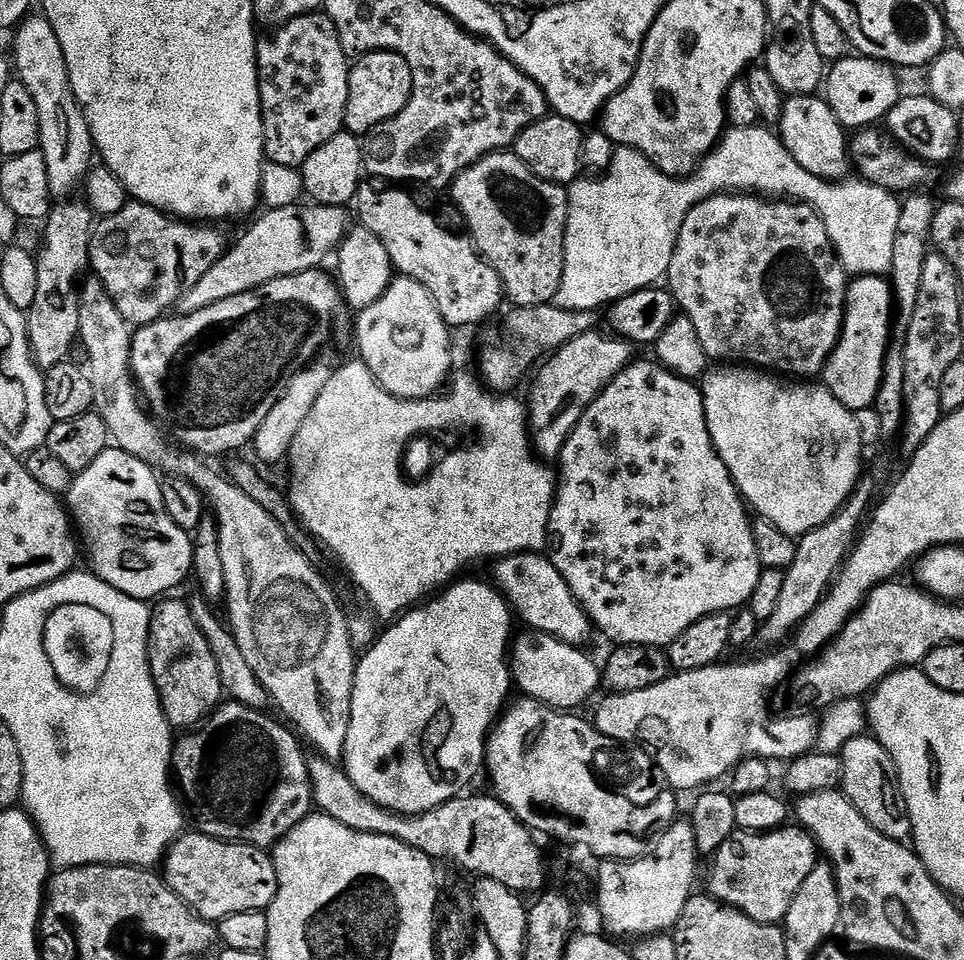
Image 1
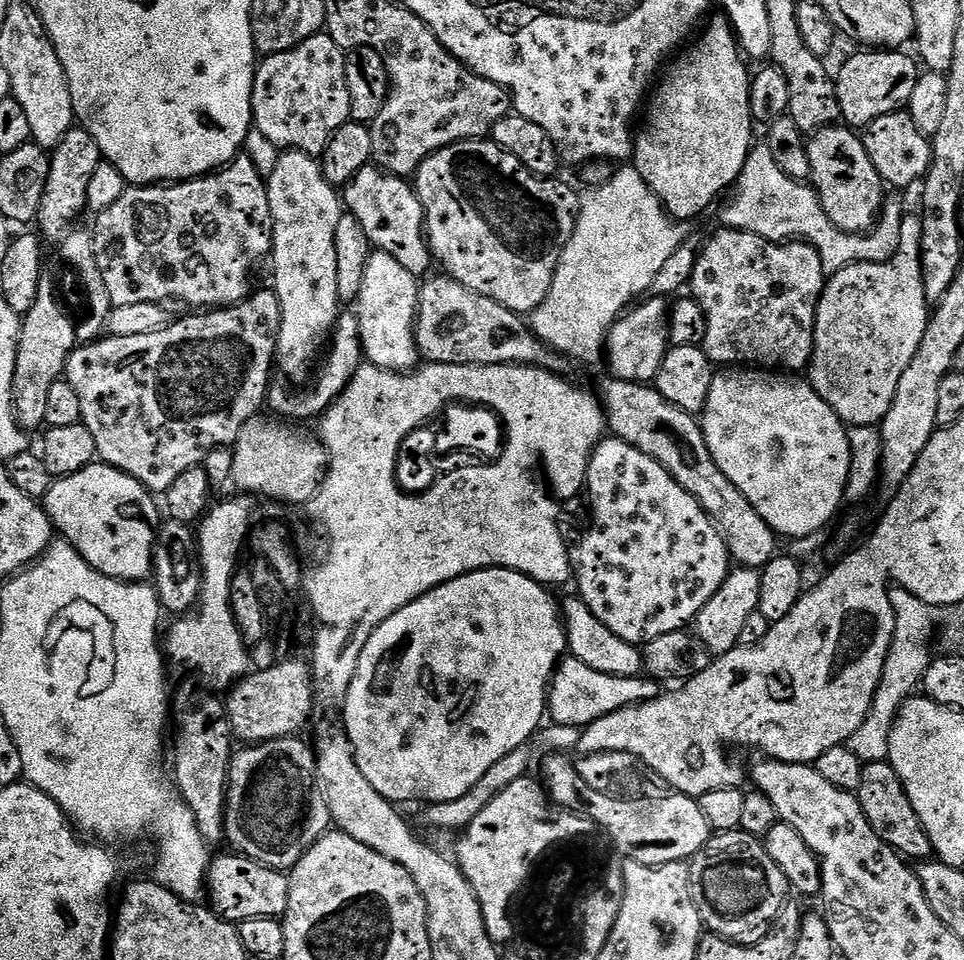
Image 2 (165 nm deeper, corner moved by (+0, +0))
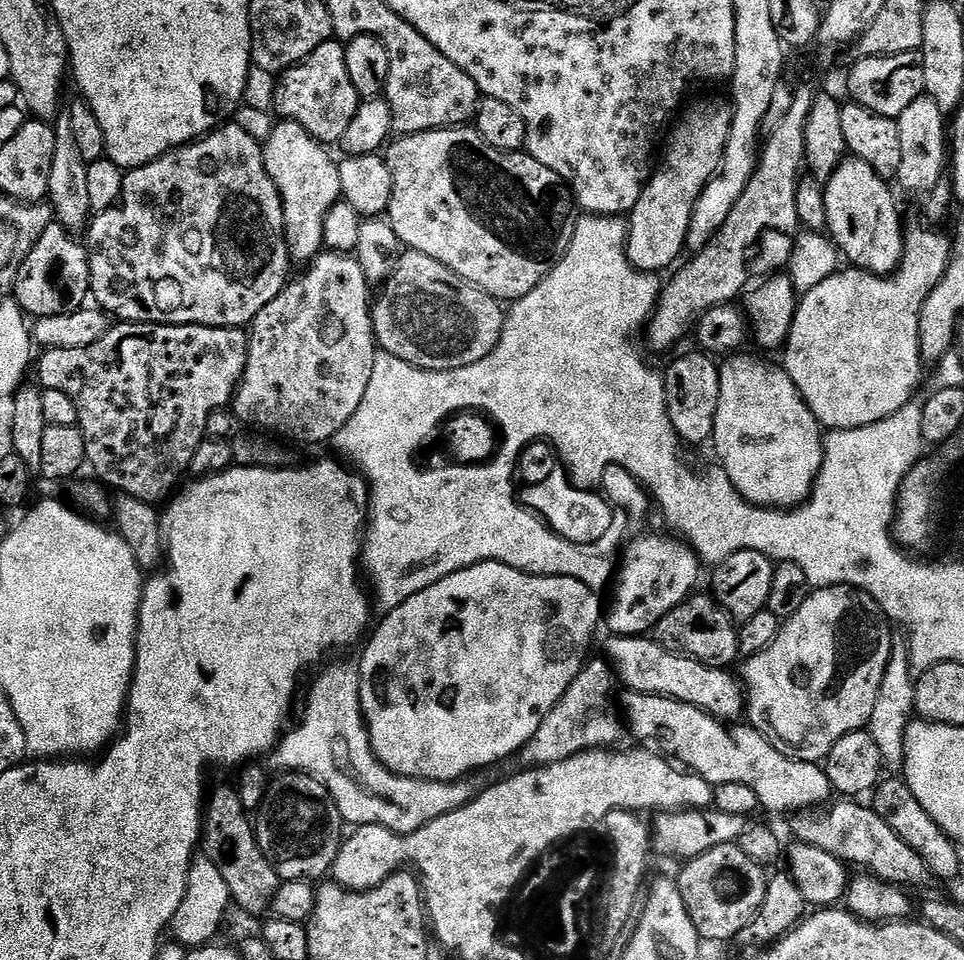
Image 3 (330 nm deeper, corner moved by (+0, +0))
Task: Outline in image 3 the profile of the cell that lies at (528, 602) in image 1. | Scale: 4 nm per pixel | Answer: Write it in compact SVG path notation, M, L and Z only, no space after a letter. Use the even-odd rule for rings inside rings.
M609 635L607 639L607 659L625 689L686 702L725 722L735 721L739 717L736 715L745 711L744 685L737 677L735 680L731 676L733 673L729 669L706 666L689 656L680 656L666 650L654 638Z

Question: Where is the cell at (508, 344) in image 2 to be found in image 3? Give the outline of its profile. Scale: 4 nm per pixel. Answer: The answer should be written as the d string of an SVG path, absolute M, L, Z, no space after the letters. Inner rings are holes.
M401 251L400 259L381 288L384 289L377 296L375 293L371 301L372 329L377 345L383 351L394 354L394 358L410 362L410 366L418 366L431 372L454 370L470 366L474 362L482 362L482 358L486 358L486 354L490 354L494 346L498 346L506 315L501 301L486 294L478 286L466 282L458 274L454 274L454 270L442 266L442 262L434 262L430 254Z

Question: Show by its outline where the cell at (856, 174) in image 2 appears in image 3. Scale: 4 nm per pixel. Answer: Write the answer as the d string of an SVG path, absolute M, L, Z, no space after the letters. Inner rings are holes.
M845 158L824 185L827 231L831 239L851 267L876 276L892 275L904 253L906 228L900 225L900 212L888 184L866 162Z

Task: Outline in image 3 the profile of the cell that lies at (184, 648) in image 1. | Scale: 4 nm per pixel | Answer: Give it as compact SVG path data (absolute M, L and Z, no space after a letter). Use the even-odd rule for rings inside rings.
M235 787L220 788L207 797L202 813L202 855L214 862L226 886L230 886L232 904L246 915L263 917L263 912L275 905L282 881L258 846L253 817L243 808Z

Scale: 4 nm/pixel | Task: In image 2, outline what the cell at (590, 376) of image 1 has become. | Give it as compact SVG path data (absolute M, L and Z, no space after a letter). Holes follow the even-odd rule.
M648 298L640 303L637 303L631 310L625 311L620 319L612 325L612 329L608 331L606 364L608 360L609 366L616 371L613 373L618 374L619 379L635 384L646 384L655 381L658 370L664 361L664 355L668 353L670 347L668 331L670 308L660 298Z

